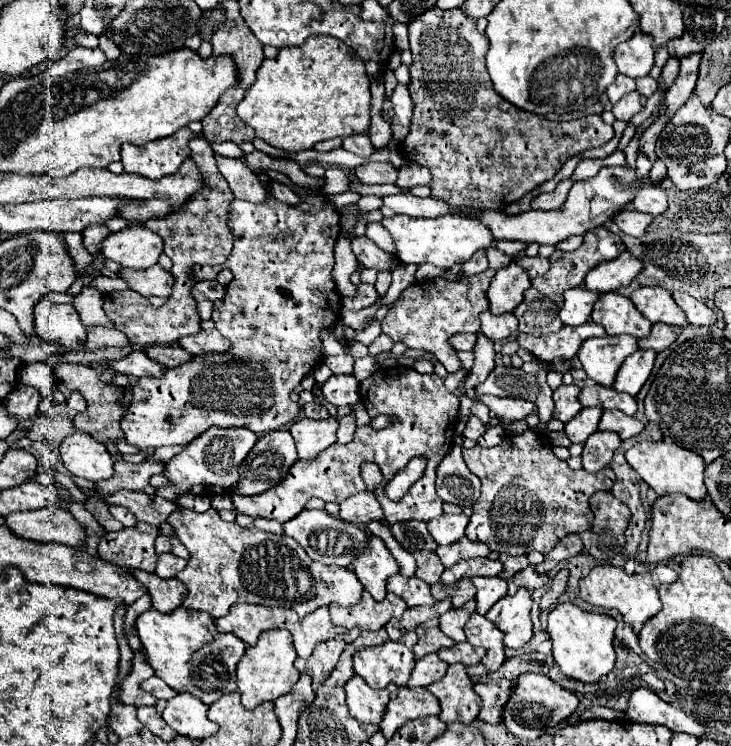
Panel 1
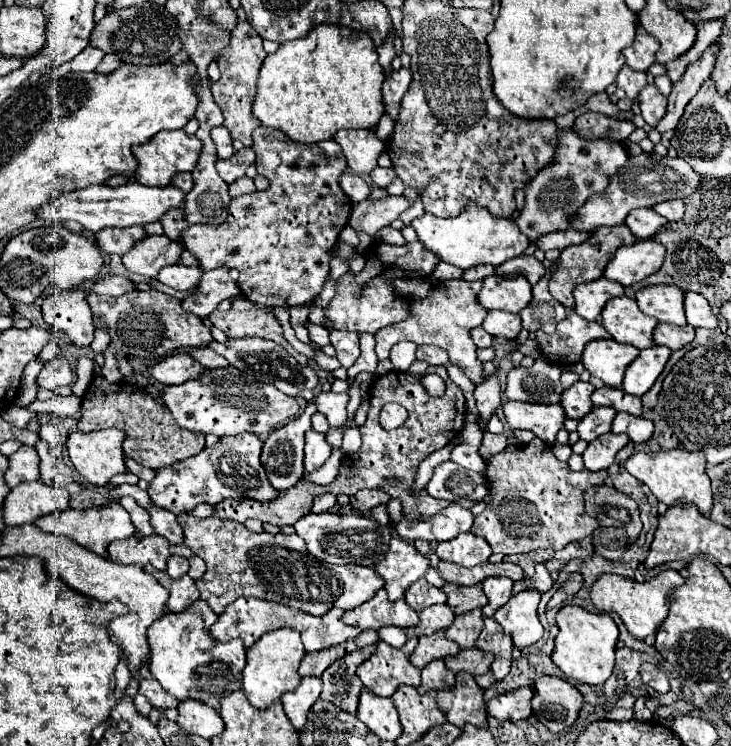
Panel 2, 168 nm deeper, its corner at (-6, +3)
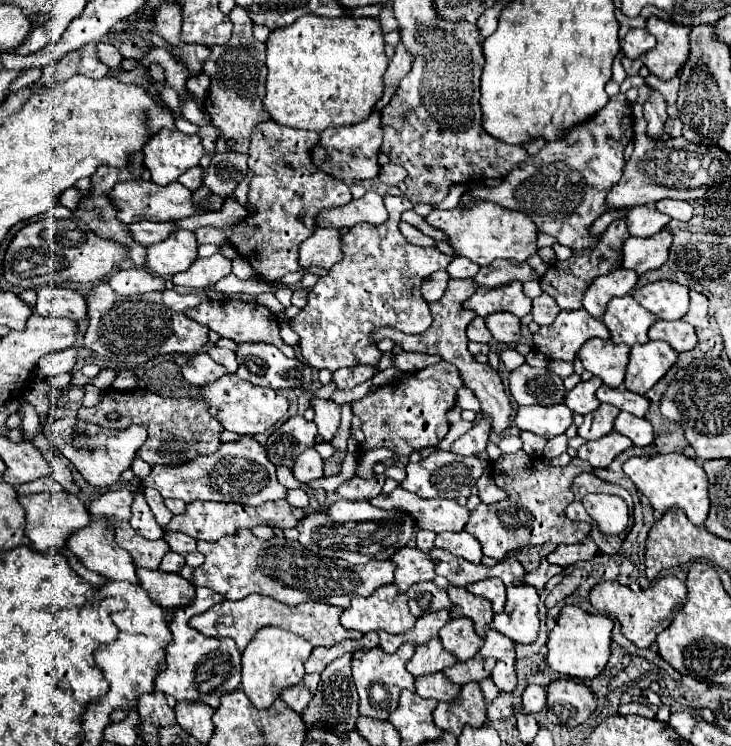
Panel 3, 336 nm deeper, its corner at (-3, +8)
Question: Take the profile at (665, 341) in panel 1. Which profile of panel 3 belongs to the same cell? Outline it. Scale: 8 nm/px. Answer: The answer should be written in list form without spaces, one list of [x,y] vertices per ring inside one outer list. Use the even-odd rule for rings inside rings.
[[[657,320],[649,328],[649,338],[651,340],[663,340],[677,352],[687,352],[687,350],[693,350],[697,346],[695,328],[683,320],[677,320],[677,322]]]

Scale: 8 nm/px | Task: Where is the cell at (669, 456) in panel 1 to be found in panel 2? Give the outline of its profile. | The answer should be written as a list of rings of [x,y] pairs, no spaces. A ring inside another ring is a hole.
[[[680,447],[656,453],[638,451],[626,461],[626,471],[646,483],[656,499],[666,505],[674,505],[676,501],[688,501],[694,503],[702,513],[708,513],[712,507],[710,479],[706,475],[706,455],[702,455],[702,451],[686,451]]]

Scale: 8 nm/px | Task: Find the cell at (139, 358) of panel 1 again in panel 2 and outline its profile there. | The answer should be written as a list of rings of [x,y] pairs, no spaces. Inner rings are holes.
[[[174,353],[170,357],[164,357],[164,359],[148,365],[148,373],[158,383],[164,383],[164,385],[184,383],[188,379],[198,379],[204,371],[206,371],[206,367],[202,367],[198,361],[194,361],[186,353]]]

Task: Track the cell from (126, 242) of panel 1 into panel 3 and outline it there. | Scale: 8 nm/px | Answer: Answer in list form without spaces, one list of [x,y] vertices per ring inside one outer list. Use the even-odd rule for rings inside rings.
[[[177,230],[167,240],[147,248],[147,268],[163,278],[185,272],[197,258],[197,246],[195,232]]]

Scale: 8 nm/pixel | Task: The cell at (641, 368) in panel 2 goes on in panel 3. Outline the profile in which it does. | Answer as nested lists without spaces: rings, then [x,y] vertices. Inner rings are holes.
[[[647,342],[633,346],[629,352],[625,388],[645,394],[677,362],[677,352],[667,342]]]

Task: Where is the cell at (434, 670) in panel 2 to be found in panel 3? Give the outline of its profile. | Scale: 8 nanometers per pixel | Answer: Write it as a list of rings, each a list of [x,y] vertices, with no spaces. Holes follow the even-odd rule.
[[[441,672],[419,676],[415,680],[415,688],[421,698],[435,698],[437,702],[449,702],[451,698],[457,698],[461,690],[459,686],[451,686]]]

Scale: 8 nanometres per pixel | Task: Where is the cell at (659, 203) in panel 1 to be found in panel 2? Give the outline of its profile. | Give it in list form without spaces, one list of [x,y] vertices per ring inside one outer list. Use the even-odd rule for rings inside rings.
[[[670,199],[670,201],[656,203],[652,209],[656,213],[660,213],[662,217],[666,217],[668,221],[680,221],[684,217],[684,201],[682,199]]]

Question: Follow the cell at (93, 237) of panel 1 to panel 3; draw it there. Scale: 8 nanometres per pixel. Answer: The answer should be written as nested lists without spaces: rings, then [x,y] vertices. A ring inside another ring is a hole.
[[[135,222],[135,226],[129,226],[131,234],[137,242],[151,246],[155,242],[161,242],[173,234],[173,230],[179,230],[171,222]]]

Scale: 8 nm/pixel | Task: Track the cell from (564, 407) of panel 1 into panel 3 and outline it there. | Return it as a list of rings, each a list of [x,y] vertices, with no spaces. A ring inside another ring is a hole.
[[[591,378],[587,382],[579,382],[571,392],[567,392],[565,404],[577,414],[589,414],[589,412],[597,410],[599,408],[599,400],[595,398],[595,392],[597,392],[597,388],[601,384],[603,382],[599,378]]]

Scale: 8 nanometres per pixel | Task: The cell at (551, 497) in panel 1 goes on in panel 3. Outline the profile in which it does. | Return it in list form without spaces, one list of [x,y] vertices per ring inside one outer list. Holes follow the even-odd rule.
[[[525,452],[503,454],[499,460],[491,462],[491,478],[501,490],[507,492],[507,498],[495,504],[479,504],[471,512],[465,530],[479,540],[483,554],[497,562],[501,562],[507,552],[523,546],[545,542],[577,544],[589,536],[591,526],[585,522],[567,520],[563,510],[574,500],[571,480],[575,474],[591,470],[591,464],[583,462],[581,458],[573,458],[567,466],[549,466],[543,462],[543,458],[533,458]]]

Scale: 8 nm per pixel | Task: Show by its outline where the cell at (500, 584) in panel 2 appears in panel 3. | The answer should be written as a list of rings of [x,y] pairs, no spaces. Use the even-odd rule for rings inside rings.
[[[487,578],[487,580],[481,580],[481,582],[475,582],[471,586],[467,586],[467,590],[475,596],[481,596],[481,598],[487,598],[491,604],[493,604],[493,612],[499,614],[505,606],[505,586],[499,578]]]

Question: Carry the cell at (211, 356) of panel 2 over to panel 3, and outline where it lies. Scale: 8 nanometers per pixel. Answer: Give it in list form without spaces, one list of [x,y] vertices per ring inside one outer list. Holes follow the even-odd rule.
[[[209,346],[207,348],[207,354],[217,362],[217,364],[223,364],[231,374],[237,372],[237,358],[235,358],[235,352],[227,350],[227,348],[217,348],[217,346]]]

